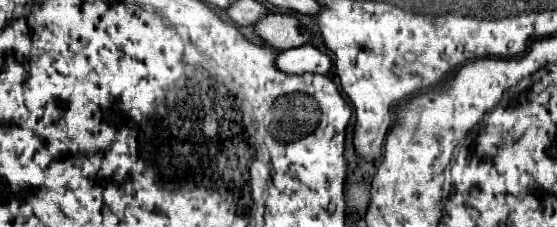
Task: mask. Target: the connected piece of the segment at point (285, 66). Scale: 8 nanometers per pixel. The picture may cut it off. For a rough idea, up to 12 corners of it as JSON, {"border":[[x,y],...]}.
{"border":[[311,44],[285,50],[277,68],[287,74],[327,74],[331,56]]}

